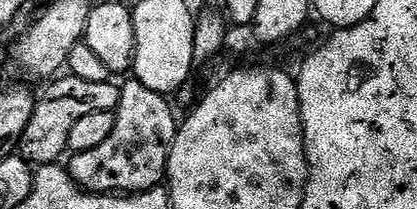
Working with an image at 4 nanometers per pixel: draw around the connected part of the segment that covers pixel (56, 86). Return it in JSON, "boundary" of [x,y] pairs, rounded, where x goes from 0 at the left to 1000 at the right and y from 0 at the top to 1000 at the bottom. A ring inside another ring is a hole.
{"boundary":[[[141,364],[122,383],[120,407],[98,450],[89,450],[77,531],[77,569],[67,569],[67,608],[43,675],[41,727],[74,794],[125,789],[146,775],[149,732],[161,727],[158,684],[173,603],[201,550],[221,550],[230,531],[271,531],[283,512],[288,421],[271,383],[249,397],[211,397],[211,378]]]}

